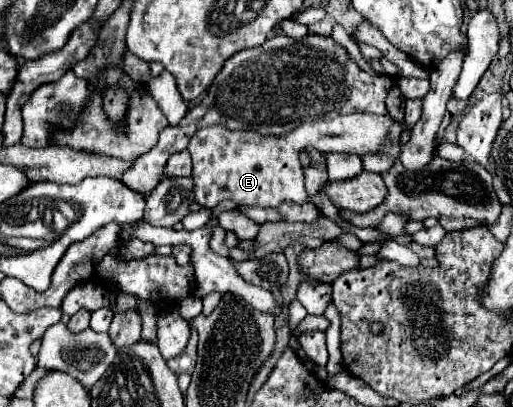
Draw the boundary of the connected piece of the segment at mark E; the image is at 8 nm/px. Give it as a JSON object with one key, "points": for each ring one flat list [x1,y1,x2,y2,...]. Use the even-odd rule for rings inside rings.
{"points":[[351,114,337,116,329,122,317,124,301,124,293,132,285,136,263,136,255,130,227,130,225,126,205,126,191,136,187,146,193,158,193,184,195,184,195,202,201,208,215,208,225,200,233,200,237,206,259,206,259,208,275,208,283,200,291,200,303,204,307,200,305,192,303,168,300,165,299,153,305,148,327,148,327,152,353,152,359,156,367,154,385,154,399,140,403,132,403,124,393,120,391,116,377,114]]}

